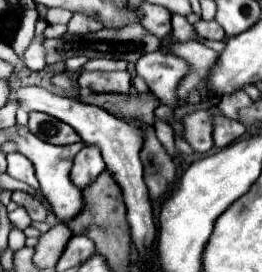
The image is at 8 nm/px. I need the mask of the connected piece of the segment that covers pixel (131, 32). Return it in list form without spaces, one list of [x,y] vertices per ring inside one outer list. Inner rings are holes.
[[[140,24],[134,26],[126,26],[124,30],[98,30],[98,32],[90,32],[90,34],[70,34],[66,32],[60,38],[52,38],[52,40],[44,40],[42,42],[44,52],[46,52],[46,64],[54,64],[54,62],[64,62],[72,56],[86,56],[86,58],[116,58],[116,60],[128,60],[128,62],[136,62],[142,54],[154,52],[160,48],[160,38],[152,36],[150,32],[146,32]]]

